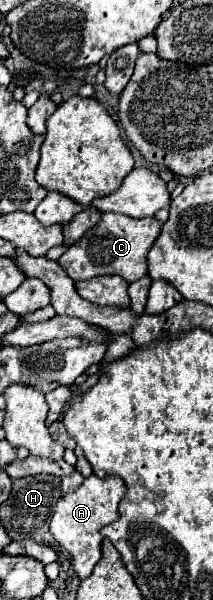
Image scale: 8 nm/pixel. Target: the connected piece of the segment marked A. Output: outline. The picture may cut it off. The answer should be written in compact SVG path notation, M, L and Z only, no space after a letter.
M97 475L87 477L75 491L69 491L63 495L55 507L55 513L51 517L51 533L55 541L73 557L73 569L75 573L85 579L91 575L93 565L101 557L101 527L115 521L117 505L125 495L125 483L117 475L109 475L105 479L99 479Z

